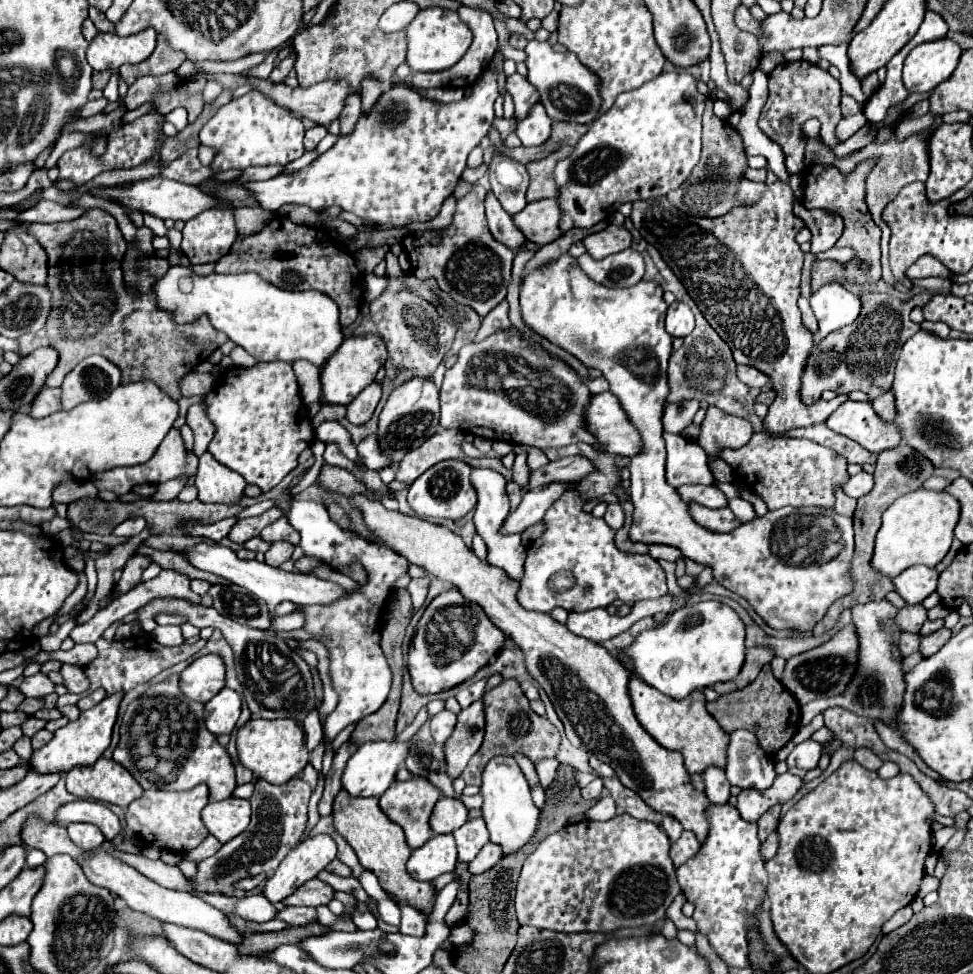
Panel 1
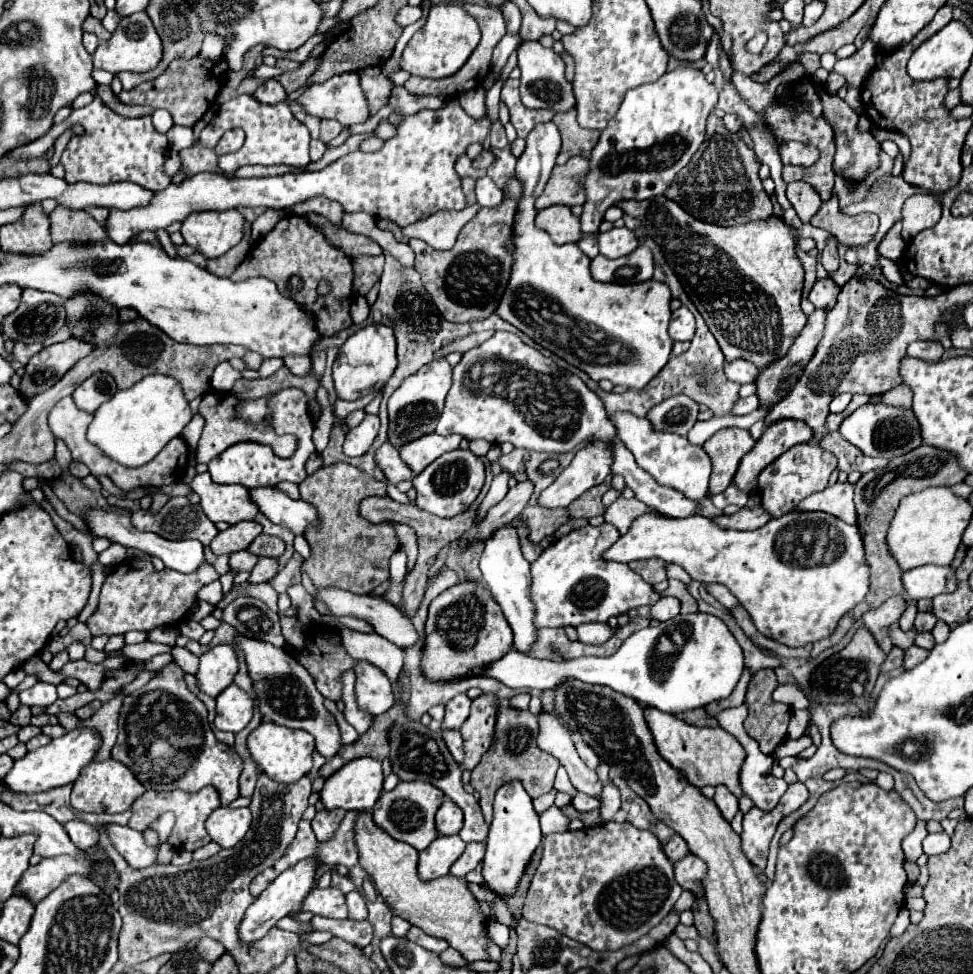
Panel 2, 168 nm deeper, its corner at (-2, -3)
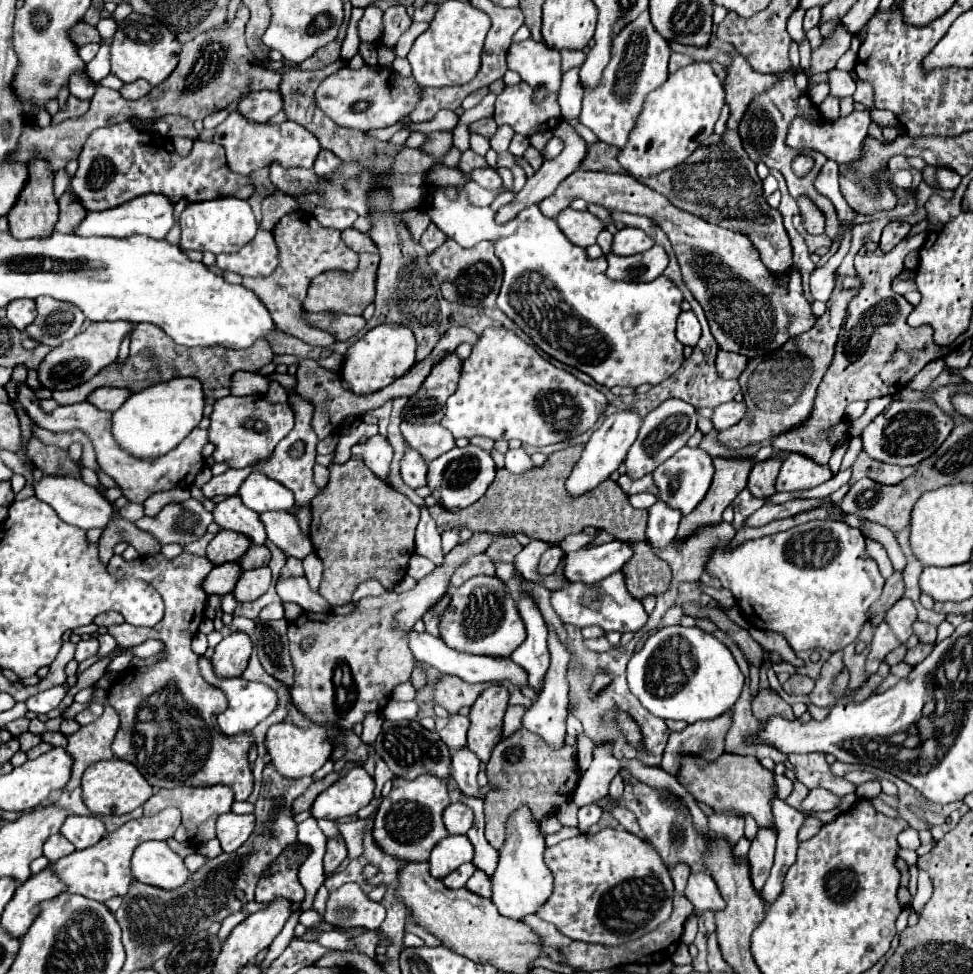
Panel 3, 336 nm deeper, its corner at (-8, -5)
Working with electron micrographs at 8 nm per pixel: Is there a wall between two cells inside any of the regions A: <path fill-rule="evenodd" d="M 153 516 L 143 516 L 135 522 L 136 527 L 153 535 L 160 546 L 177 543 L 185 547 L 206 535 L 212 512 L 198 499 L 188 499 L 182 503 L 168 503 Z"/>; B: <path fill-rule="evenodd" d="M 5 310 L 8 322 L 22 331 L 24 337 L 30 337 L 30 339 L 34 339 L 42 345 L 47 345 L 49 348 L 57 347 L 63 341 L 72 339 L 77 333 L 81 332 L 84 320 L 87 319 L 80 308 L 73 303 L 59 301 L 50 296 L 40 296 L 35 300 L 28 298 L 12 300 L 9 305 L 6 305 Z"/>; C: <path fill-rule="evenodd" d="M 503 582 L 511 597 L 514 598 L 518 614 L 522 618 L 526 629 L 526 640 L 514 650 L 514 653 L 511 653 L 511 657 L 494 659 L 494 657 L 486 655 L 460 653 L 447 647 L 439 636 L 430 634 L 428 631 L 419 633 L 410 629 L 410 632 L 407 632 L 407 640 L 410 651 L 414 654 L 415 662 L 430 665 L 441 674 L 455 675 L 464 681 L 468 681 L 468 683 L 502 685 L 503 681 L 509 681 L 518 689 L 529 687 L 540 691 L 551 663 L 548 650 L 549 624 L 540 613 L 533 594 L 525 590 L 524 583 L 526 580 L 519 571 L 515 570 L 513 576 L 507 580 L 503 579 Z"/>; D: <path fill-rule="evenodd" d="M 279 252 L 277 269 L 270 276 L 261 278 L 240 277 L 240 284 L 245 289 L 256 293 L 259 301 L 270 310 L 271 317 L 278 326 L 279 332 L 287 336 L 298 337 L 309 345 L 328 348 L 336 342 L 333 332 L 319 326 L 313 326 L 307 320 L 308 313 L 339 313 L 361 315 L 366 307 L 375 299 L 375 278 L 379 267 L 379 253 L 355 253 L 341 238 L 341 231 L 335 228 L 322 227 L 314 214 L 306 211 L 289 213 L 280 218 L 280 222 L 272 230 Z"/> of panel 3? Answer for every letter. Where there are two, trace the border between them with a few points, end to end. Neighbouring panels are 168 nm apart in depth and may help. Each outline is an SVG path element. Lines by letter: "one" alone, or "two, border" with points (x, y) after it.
A: one
B: two, border (35, 300), (36, 314), (23, 331)
C: two, border (511, 657), (512, 660), (525, 670), (526, 679), (531, 687)
D: two, border (359, 254), (357, 266), (350, 273), (326, 270), (309, 283), (302, 301), (307, 313)

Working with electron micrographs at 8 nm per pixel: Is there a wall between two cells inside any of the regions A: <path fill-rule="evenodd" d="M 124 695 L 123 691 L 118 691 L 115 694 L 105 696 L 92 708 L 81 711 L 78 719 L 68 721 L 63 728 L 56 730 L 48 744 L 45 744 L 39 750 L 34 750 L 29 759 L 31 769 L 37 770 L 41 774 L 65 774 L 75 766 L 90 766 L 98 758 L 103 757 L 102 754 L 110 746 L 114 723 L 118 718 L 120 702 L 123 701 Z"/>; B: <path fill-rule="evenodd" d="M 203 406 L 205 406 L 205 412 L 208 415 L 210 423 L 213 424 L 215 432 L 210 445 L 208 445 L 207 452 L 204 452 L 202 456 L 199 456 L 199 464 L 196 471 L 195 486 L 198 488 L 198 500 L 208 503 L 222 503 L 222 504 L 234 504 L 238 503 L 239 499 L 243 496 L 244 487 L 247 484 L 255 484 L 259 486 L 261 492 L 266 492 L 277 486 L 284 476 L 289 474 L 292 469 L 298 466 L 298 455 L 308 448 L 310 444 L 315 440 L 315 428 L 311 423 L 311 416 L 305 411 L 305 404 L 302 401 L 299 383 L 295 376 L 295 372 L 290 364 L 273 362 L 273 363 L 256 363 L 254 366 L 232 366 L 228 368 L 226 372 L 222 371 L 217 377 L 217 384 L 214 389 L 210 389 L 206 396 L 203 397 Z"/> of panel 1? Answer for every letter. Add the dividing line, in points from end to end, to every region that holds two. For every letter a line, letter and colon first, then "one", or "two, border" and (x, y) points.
A: one
B: two, border (207, 452), (225, 466), (234, 469), (247, 483)

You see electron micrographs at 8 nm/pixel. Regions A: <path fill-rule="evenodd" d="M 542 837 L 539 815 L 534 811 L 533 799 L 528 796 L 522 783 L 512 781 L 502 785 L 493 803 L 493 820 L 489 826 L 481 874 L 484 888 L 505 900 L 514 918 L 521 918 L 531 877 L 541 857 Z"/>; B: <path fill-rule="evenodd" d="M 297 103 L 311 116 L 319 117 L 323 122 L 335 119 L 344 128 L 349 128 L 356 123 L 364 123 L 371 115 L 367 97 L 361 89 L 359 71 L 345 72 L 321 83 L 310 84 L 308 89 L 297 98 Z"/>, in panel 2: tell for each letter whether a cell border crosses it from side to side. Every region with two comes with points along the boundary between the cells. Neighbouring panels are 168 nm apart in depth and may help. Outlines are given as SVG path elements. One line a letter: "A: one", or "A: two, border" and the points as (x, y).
A: two, border (540, 846), (534, 852), (518, 884), (518, 888), (510, 897), (504, 899)
B: one

